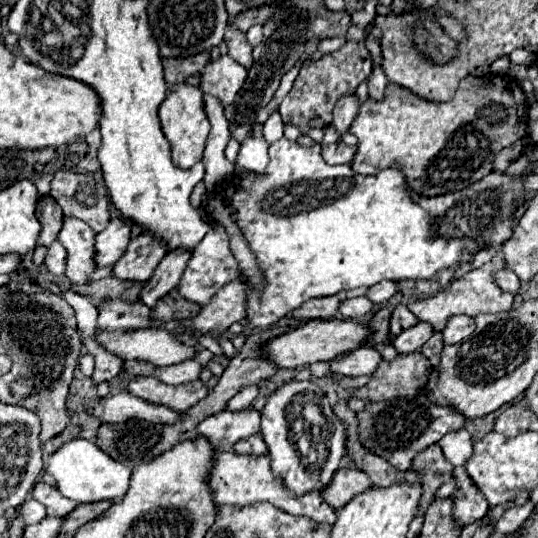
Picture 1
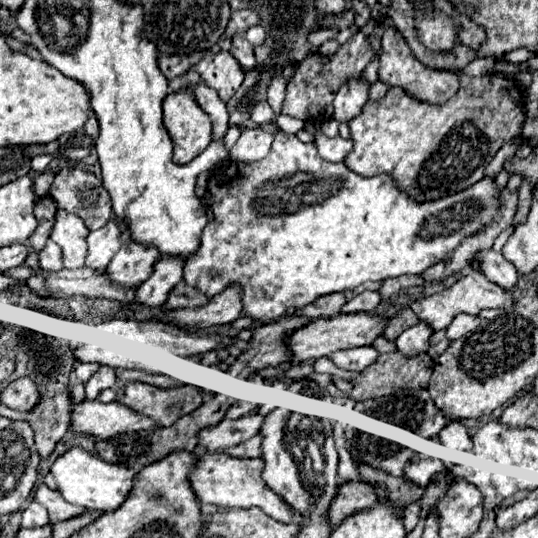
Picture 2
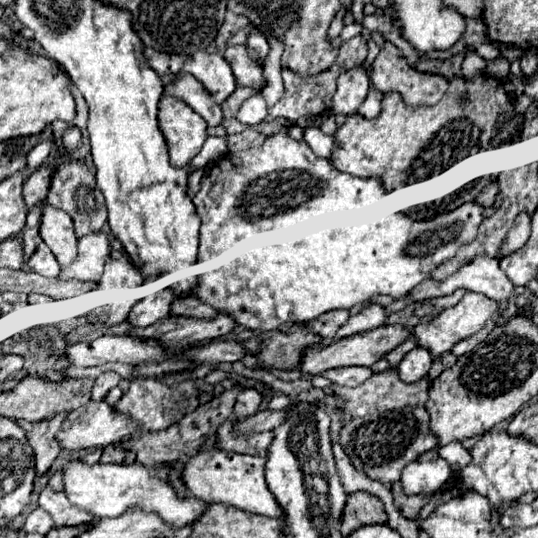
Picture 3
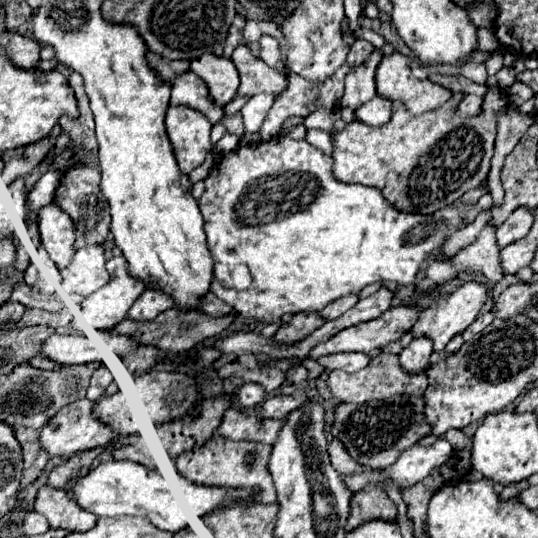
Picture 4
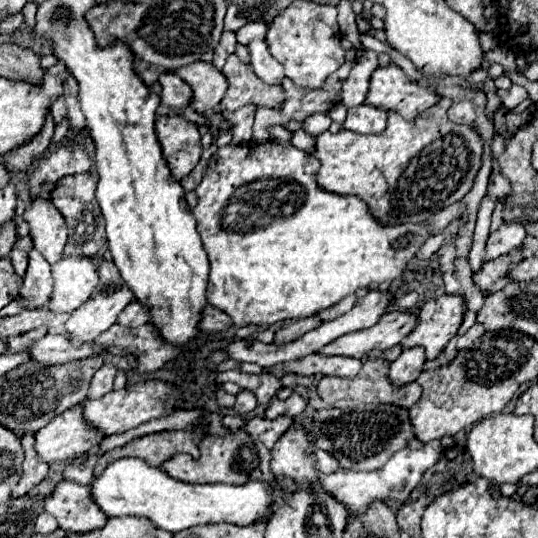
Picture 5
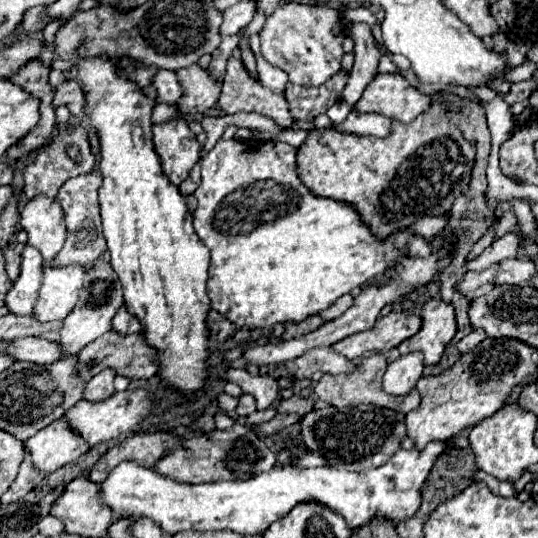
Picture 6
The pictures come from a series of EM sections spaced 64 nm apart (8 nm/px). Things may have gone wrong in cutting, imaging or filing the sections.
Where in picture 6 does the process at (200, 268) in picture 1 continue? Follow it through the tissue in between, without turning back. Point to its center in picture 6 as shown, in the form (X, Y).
(278, 253)

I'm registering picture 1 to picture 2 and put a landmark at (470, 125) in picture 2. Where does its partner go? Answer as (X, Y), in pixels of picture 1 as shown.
(469, 129)

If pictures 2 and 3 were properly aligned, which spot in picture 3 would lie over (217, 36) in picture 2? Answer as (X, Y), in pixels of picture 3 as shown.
(213, 35)

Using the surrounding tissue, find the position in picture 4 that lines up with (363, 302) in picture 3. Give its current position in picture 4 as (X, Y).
(367, 287)

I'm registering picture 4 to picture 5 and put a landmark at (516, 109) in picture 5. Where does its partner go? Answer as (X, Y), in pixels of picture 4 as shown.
(520, 106)

